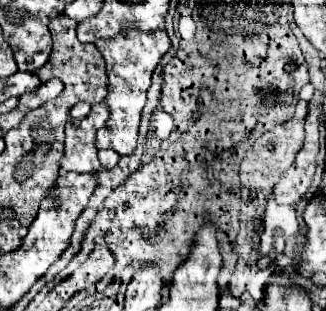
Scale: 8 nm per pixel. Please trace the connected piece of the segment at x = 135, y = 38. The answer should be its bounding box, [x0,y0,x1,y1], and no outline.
[96,29,170,155]

